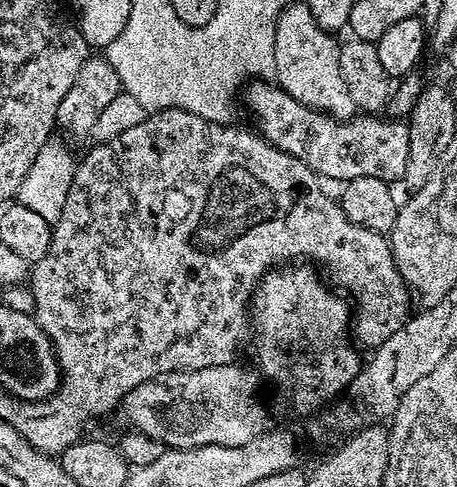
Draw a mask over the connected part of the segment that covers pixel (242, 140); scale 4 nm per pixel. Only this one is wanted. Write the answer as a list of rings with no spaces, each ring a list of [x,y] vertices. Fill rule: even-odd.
[[[183,109],[154,111],[146,120],[128,127],[119,135],[116,141],[117,144],[122,144],[122,149],[113,149],[115,146],[110,143],[98,143],[83,161],[81,158],[77,162],[74,182],[68,191],[64,211],[60,219],[52,225],[54,241],[48,249],[48,255],[33,262],[32,272],[28,278],[30,290],[36,295],[34,317],[38,326],[54,342],[54,352],[58,354],[61,373],[60,388],[49,398],[48,404],[45,407],[35,408],[38,410],[34,414],[26,410],[29,408],[22,407],[16,418],[20,435],[24,435],[24,439],[28,439],[32,447],[36,447],[42,453],[61,455],[68,447],[83,440],[82,428],[89,421],[94,421],[97,417],[106,417],[113,409],[115,412],[116,407],[121,406],[126,396],[136,387],[159,380],[163,375],[235,364],[239,360],[237,357],[242,349],[242,340],[245,337],[247,340],[248,330],[252,325],[252,298],[255,289],[258,288],[258,282],[275,267],[281,266],[278,264],[288,260],[289,257],[311,257],[315,261],[313,262],[315,266],[323,265],[330,272],[329,280],[335,286],[338,284],[339,290],[347,289],[342,291],[349,294],[356,306],[356,320],[352,325],[352,333],[356,341],[358,337],[359,346],[367,345],[367,350],[370,351],[378,349],[380,343],[384,343],[384,339],[389,339],[394,332],[400,331],[410,320],[412,293],[394,262],[394,252],[390,249],[389,240],[383,234],[352,223],[348,215],[344,215],[341,204],[322,189],[318,174],[311,171],[300,159],[280,151],[257,132],[249,133],[246,129],[233,129],[232,126],[230,123],[209,121]]]

